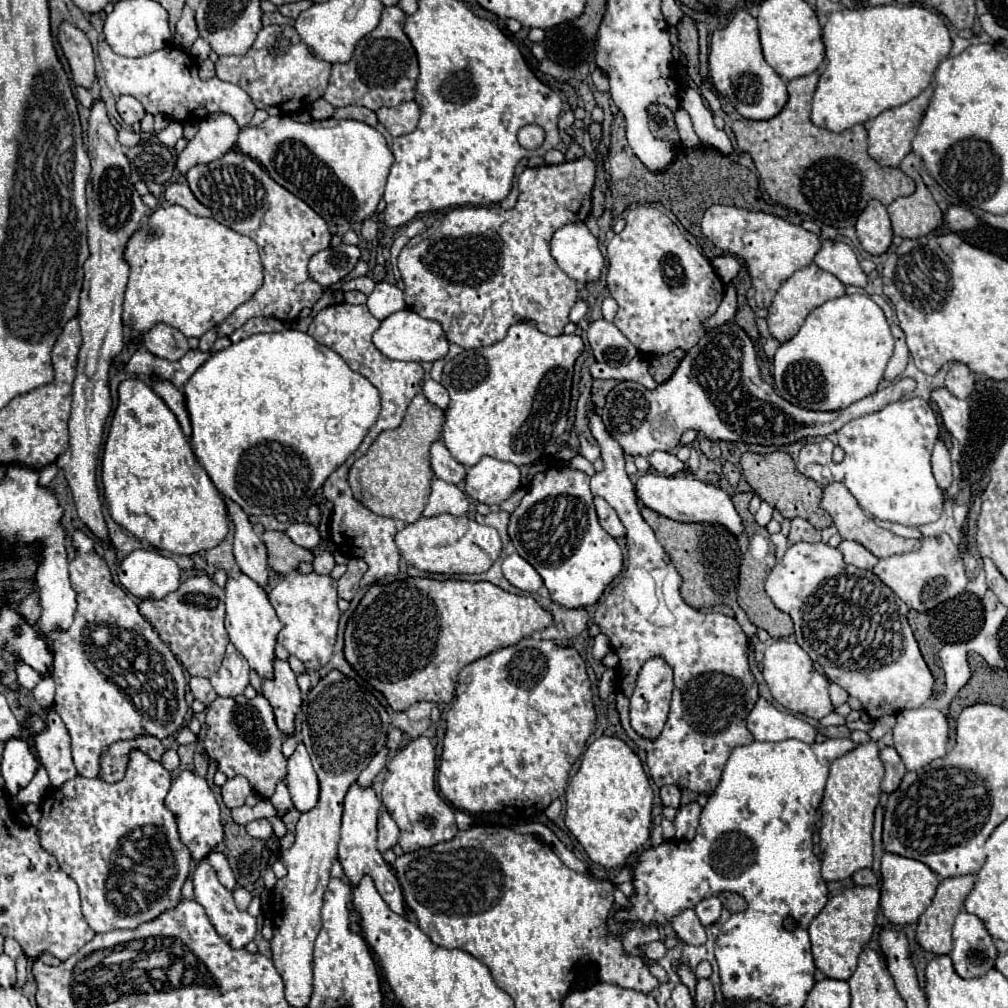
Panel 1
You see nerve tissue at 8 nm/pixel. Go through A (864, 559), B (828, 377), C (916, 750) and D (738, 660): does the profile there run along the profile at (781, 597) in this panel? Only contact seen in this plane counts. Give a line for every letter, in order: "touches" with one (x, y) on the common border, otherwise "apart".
A: touches (850, 564)
B: apart
C: touches (907, 709)
D: apart

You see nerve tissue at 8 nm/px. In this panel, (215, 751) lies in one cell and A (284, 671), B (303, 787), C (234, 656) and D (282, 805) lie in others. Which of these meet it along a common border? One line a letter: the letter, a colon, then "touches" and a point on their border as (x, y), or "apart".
A: touches (273, 713)
B: touches (286, 770)
C: touches (229, 696)
D: touches (276, 787)

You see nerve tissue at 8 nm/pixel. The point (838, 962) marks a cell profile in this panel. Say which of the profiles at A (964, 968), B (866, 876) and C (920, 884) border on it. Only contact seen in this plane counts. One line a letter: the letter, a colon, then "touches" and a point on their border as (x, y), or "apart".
A: apart
B: touches (864, 885)
C: touches (879, 900)

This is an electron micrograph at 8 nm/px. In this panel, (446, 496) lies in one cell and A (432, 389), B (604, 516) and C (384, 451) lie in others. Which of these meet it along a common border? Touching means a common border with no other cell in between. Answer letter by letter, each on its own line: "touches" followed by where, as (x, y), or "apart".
A: apart
B: apart
C: touches (429, 495)

